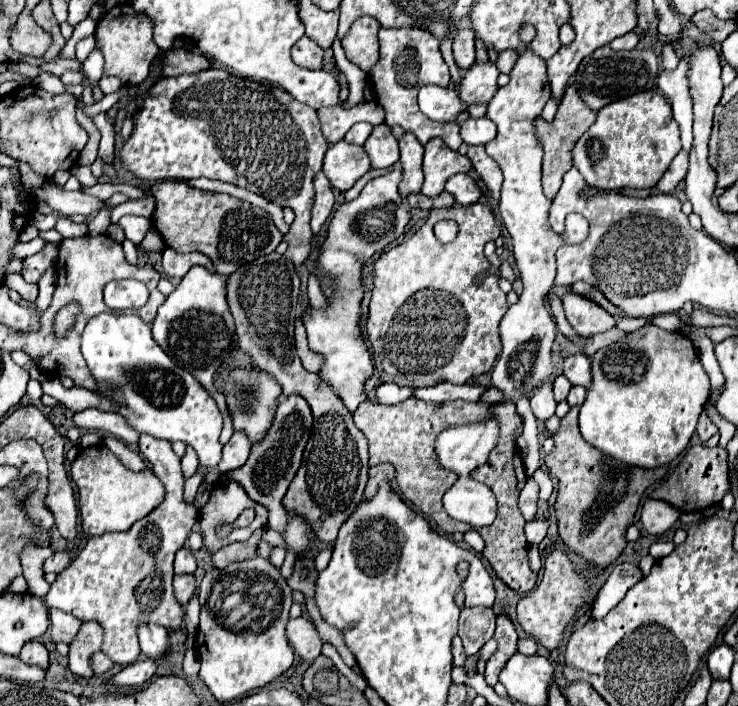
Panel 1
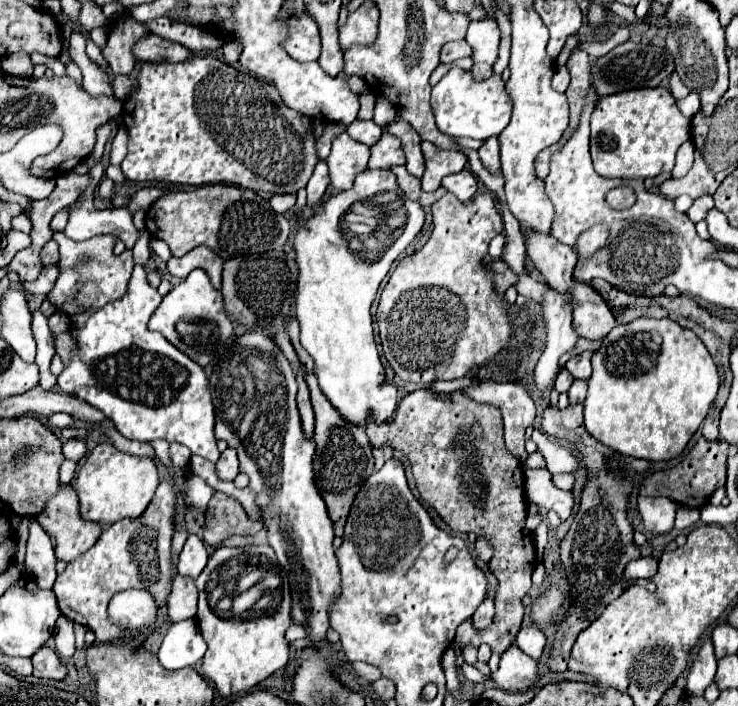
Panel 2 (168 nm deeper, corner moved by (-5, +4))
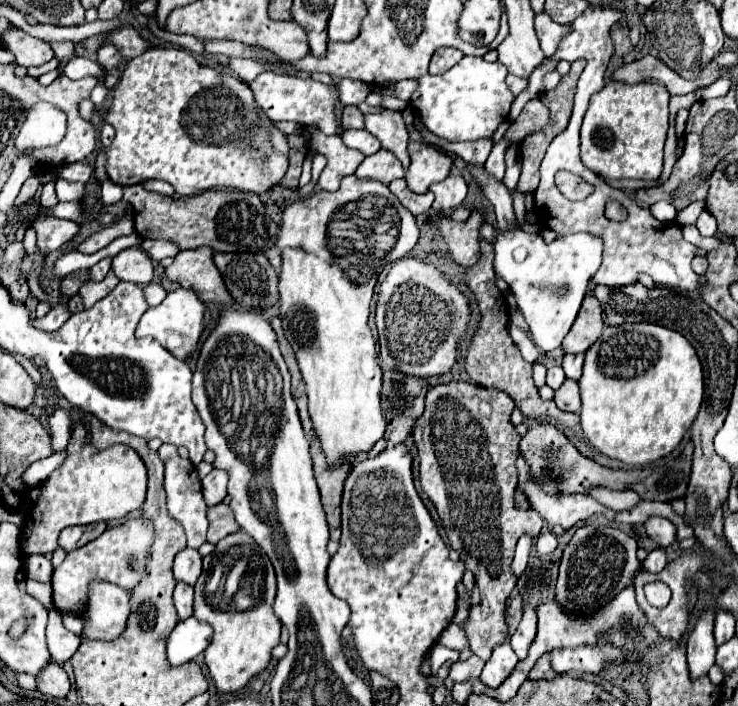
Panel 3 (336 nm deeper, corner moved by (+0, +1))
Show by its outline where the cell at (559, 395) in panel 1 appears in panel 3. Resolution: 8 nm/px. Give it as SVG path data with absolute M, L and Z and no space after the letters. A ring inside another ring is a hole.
M560 365L548 369L548 375L546 375L546 385L548 385L548 387L558 389L558 387L562 387L564 381L566 381L566 375L564 375L564 371L562 371Z

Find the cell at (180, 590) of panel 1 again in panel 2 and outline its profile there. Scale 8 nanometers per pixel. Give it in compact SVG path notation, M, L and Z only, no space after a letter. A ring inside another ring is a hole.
M175 576L171 594L167 596L167 610L171 622L195 618L197 614L197 588L195 580L187 576Z

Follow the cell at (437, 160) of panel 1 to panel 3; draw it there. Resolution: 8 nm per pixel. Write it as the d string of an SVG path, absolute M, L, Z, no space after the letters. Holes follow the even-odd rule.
M412 141L408 145L408 153L410 153L412 163L410 163L404 179L414 193L426 193L432 183L446 179L450 173L450 167L454 163L448 153L440 151L438 147L430 145L430 143Z

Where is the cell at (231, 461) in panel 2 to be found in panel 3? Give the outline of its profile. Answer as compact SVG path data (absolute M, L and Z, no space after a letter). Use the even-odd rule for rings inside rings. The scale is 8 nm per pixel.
M212 469L204 479L202 479L202 495L206 499L206 505L218 505L226 497L226 485L228 485L228 475L222 469Z

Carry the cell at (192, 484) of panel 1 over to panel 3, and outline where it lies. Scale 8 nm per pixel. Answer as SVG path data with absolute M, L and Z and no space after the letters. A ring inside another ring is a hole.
M90 583L88 613L84 615L84 635L88 639L112 641L126 629L130 615L130 591L112 583Z

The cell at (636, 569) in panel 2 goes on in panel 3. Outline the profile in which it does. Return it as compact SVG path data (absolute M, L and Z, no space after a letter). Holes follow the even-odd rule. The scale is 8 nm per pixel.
M654 549L648 553L648 557L642 561L642 567L646 573L660 573L668 563L668 557L662 549Z

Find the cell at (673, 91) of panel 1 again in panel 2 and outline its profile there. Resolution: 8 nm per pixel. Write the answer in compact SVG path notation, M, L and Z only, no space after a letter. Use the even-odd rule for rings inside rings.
M689 94L685 100L679 100L679 110L685 114L685 116L695 116L695 112L699 110L701 106L701 98L697 94Z

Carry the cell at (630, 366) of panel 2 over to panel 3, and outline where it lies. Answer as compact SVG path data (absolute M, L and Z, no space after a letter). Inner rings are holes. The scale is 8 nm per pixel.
M654 323L604 327L600 339L586 351L584 373L578 383L582 393L580 425L586 441L602 455L634 467L650 465L672 453L686 435L686 429L692 427L704 397L702 365L690 341L676 331Z

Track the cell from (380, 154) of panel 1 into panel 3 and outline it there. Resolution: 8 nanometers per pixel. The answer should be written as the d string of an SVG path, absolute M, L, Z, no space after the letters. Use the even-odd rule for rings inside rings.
M380 149L362 161L362 165L356 169L356 175L368 177L368 179L378 179L388 185L392 179L404 177L404 169L392 151Z

